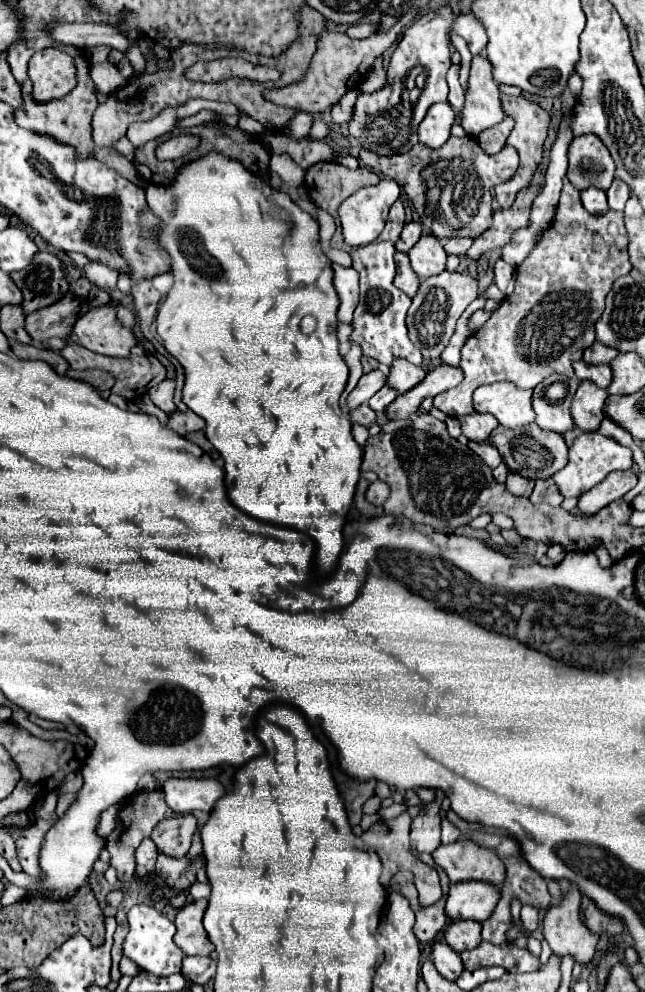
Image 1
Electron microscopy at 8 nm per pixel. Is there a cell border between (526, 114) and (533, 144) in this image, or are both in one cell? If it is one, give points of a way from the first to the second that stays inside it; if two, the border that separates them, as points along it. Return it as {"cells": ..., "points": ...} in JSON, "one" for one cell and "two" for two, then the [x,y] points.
{"cells":"one","points":[[530,130]]}

